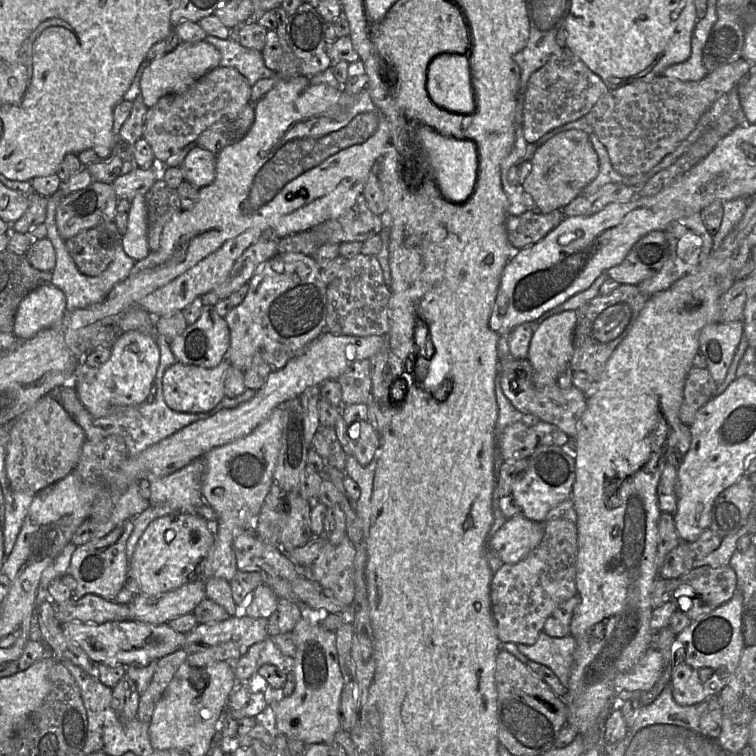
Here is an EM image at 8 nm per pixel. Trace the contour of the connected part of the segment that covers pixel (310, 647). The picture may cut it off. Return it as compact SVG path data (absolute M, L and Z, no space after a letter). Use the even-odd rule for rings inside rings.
M305 614L292 631L295 637L296 653L292 660L292 673L295 677L295 689L289 696L284 696L281 690L269 690L267 703L272 707L276 717L276 731L284 734L288 739L303 741L306 745L330 743L338 730L340 696L343 689L343 676L340 671L338 653L336 649L335 632L325 630L316 622L314 614Z

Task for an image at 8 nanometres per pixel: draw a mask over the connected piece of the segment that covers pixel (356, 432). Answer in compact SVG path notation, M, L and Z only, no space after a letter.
M368 420L350 425L348 436L351 440L353 456L362 466L368 465L377 458L380 448L380 435Z

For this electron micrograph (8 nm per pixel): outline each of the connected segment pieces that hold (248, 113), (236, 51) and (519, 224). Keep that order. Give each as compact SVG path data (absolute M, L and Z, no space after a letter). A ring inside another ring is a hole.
M249 103L233 121L215 123L203 131L196 140L197 146L218 155L225 147L241 141L255 120L254 106Z
M207 35L204 41L220 52L220 67L235 68L248 80L250 86L260 79L272 77L275 73L266 67L260 51L241 46L233 36L224 40Z
M538 208L528 210L520 215L508 215L506 231L508 240L514 250L520 250L543 239L565 218L561 209L543 213Z

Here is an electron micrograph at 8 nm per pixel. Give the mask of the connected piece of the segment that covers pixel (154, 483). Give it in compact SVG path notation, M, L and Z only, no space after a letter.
M203 458L195 459L192 462L190 462L188 465L183 467L182 469L168 475L165 477L157 477L154 475L147 475L144 477L149 482L149 489L150 489L150 496L148 498L149 506L139 515L137 515L135 518L132 519L133 521L133 531L127 541L126 545L126 556L128 559L128 570L129 570L129 562L132 559L132 555L134 553L134 550L136 548L136 545L138 543L138 540L144 533L147 526L156 518L162 517L164 515L172 514L172 513L179 513L180 511L186 511L186 512L193 512L193 510L196 510L200 508L205 502L201 494L202 490L202 481L203 481L203 475L205 471L205 463Z

